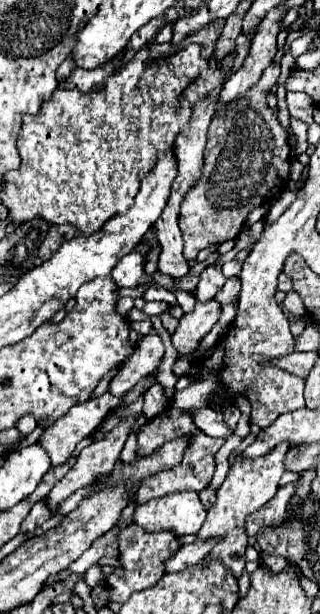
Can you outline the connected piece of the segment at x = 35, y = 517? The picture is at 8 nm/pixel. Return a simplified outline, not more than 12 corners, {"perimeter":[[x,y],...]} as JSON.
{"perimeter":[[47,499],[31,507],[27,519],[23,521],[23,531],[35,531],[43,525],[51,511]]}

